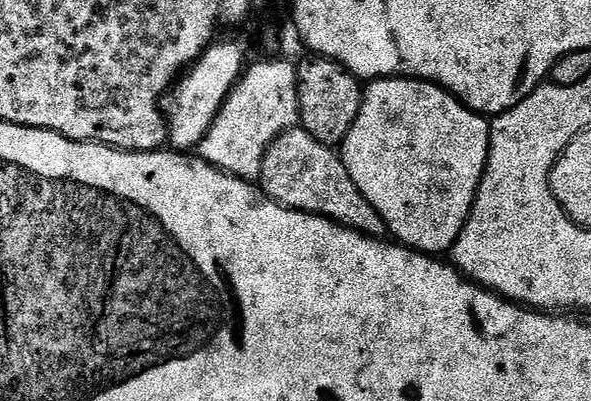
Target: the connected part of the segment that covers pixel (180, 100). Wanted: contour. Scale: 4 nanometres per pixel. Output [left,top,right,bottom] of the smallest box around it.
[166,41,246,152]

